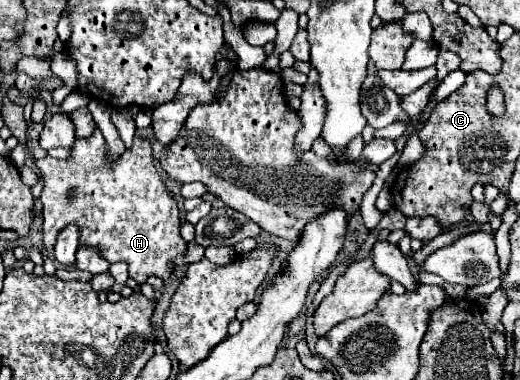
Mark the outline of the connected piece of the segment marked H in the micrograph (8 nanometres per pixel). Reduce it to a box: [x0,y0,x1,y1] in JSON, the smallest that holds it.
[35,129,187,283]

